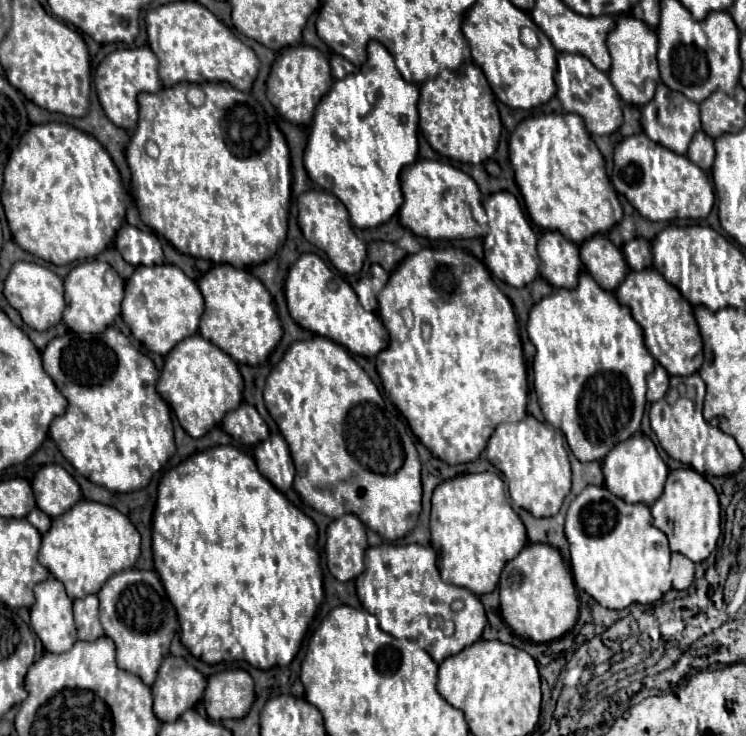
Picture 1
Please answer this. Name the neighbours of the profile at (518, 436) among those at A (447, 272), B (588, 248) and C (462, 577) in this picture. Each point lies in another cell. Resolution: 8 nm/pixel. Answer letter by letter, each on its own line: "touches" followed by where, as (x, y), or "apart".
A: touches (494, 430)
B: apart
C: touches (506, 489)

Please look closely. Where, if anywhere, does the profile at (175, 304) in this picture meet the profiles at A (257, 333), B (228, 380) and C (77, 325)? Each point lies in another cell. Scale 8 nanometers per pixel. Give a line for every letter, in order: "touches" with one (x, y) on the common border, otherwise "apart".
A: touches (204, 304)
B: touches (179, 341)
C: touches (123, 297)

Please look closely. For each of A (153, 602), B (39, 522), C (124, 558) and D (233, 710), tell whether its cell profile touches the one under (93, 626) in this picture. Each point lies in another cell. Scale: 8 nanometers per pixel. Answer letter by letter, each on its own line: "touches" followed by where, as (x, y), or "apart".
A: touches (99, 615)
B: apart
C: touches (84, 596)
D: apart

